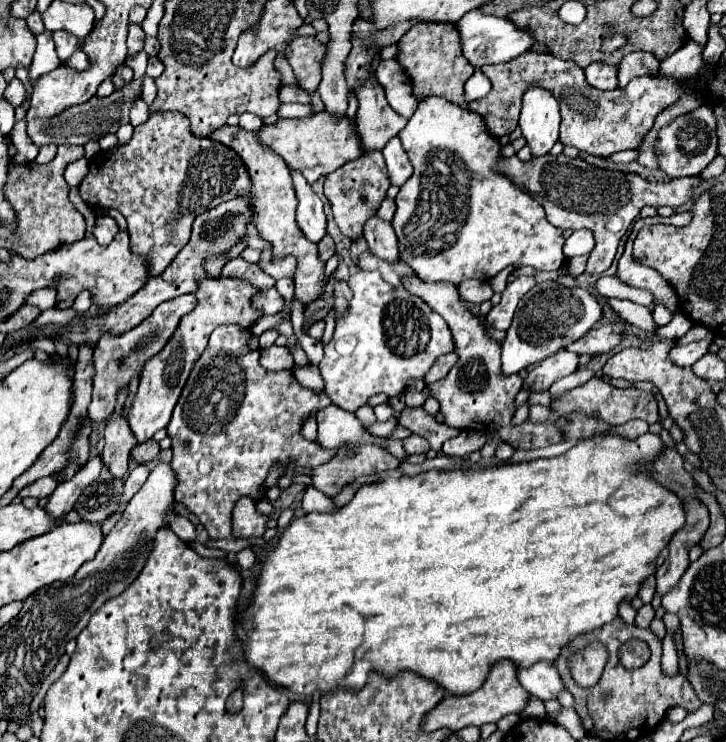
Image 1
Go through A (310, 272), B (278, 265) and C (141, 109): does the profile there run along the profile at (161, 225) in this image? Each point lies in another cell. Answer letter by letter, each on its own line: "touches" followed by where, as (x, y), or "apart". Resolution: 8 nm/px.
A: touches (238, 157)
B: apart
C: touches (143, 121)

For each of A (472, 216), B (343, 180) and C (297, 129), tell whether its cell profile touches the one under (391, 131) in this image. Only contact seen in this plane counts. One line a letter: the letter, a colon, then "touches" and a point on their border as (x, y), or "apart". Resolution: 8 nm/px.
A: touches (403, 127)
B: touches (372, 150)
C: touches (358, 138)

